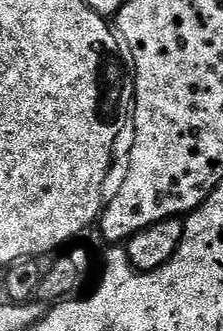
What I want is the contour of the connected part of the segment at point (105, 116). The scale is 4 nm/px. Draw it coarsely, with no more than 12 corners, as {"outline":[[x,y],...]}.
{"outline":[[122,41],[95,50],[95,122],[111,130],[103,183],[127,175],[135,75]]}

